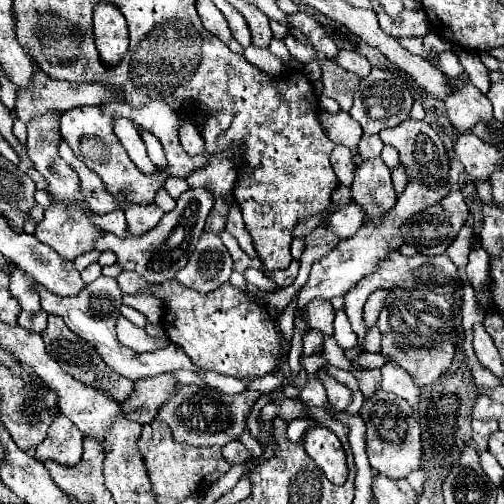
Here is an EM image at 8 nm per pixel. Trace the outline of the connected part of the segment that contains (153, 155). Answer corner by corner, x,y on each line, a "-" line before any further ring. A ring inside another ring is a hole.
143,131
141,137
143,137
143,143
145,143
148,156
153,163
155,163
157,167
161,167
161,169
167,167
167,160
161,143
159,143
151,133
147,133
147,131

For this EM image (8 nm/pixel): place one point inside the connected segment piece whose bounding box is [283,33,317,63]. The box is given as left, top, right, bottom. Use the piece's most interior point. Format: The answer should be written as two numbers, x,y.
303,54

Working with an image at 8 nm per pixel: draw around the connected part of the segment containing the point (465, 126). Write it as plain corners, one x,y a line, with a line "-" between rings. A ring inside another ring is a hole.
459,83
455,91
445,99
445,107
451,125
459,133
471,133
477,123
489,123
493,119
489,99
471,83

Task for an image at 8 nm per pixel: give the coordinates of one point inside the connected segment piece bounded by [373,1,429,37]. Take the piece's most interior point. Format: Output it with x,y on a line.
410,23

